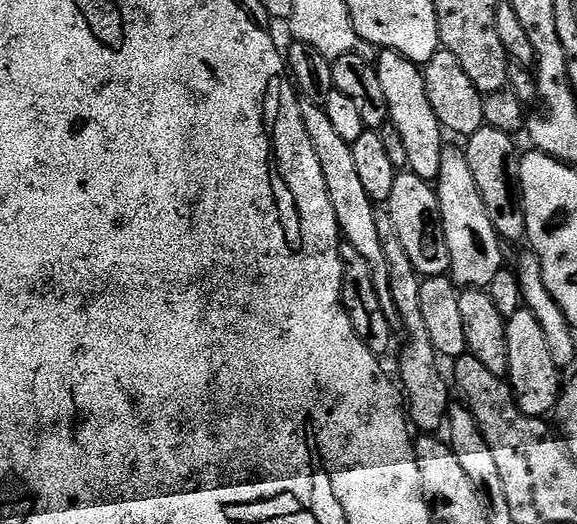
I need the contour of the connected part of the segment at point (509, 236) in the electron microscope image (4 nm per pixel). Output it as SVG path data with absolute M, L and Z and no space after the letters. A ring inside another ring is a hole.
M484 125L480 128L480 132L476 132L464 142L468 168L472 168L476 188L480 188L480 200L484 200L484 208L488 208L488 220L492 220L498 237L506 244L523 241L526 238L526 217L522 211L522 188L518 185L518 162L516 154L514 158L514 141L515 139L511 135Z

